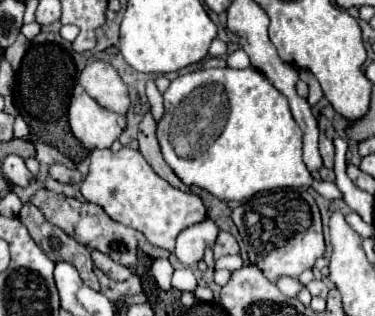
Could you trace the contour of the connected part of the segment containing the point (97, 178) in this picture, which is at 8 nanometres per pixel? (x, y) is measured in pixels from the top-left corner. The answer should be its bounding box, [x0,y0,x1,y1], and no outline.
[80,150,206,252]

